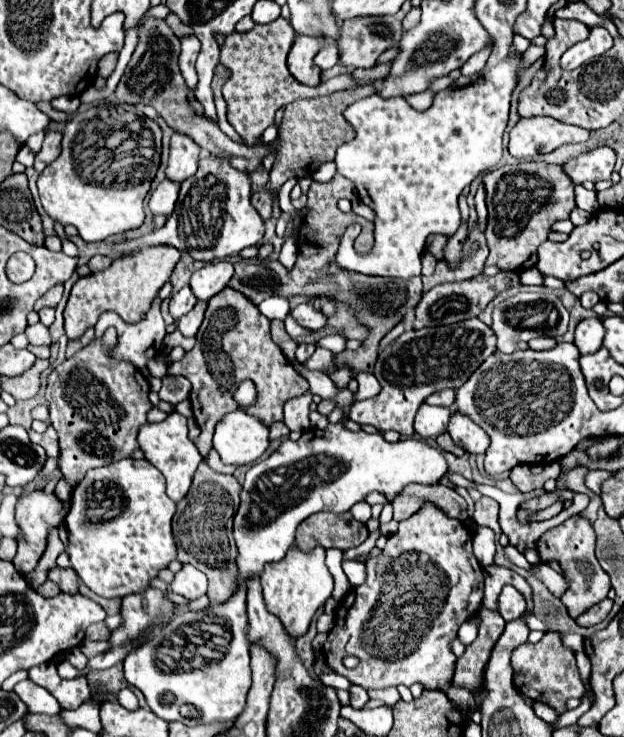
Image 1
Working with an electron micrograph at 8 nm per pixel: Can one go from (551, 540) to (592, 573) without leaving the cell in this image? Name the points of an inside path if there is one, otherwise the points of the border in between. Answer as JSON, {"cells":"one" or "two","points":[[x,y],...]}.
{"cells":"one","points":[[572,554]]}

